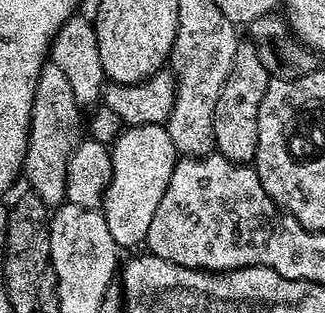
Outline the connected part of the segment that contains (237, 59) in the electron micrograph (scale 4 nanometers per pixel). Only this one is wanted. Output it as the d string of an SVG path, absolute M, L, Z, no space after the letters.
M244 39L234 51L234 63L230 67L230 75L226 75L226 83L222 83L222 95L218 95L218 104L214 107L214 139L215 152L221 153L239 165L246 165L256 160L258 151L258 107L262 107L262 99L266 95L269 83L266 67L262 67L258 51L252 42Z

